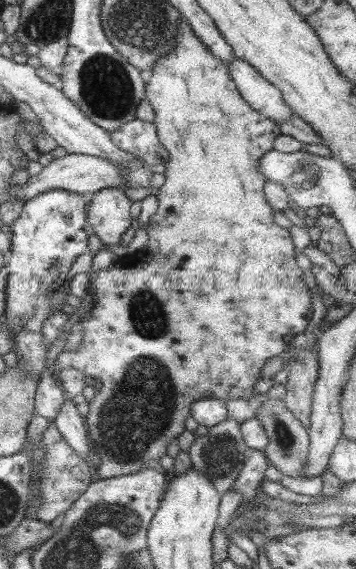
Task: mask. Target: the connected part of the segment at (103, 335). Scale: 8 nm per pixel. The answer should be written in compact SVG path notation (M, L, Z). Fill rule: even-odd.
M180 19L178 31L175 31L174 49L170 49L170 53L160 57L150 70L151 79L146 83L145 99L151 103L154 116L156 116L154 123L157 137L169 154L169 159L165 164L166 182L154 193L159 202L158 212L151 217L148 225L144 226L149 238L142 250L126 255L124 259L118 260L109 268L90 268L87 293L96 299L94 306L82 316L82 337L80 337L78 347L74 351L60 352L55 361L57 373L72 367L102 382L101 390L89 402L89 414L85 419L89 437L100 457L100 466L96 471L96 479L100 480L138 473L138 470L146 467L148 461L160 459L166 454L166 447L181 433L187 431L185 422L190 415L190 405L199 398L219 397L222 401L228 401L228 399L254 397L256 394L254 387L260 381L258 377L264 363L270 357L280 355L295 340L302 339L304 330L310 325L313 312L311 291L306 284L305 271L298 267L292 236L288 229L283 229L274 222L275 211L267 203L263 191L267 180L259 171L260 159L274 150L274 142L281 135L278 124L252 109L252 106L238 92L226 65L214 53L210 53L210 49L196 37L184 19ZM190 349L194 351L198 349L198 355L240 355L242 359L238 357L236 359L234 357L192 357Z

